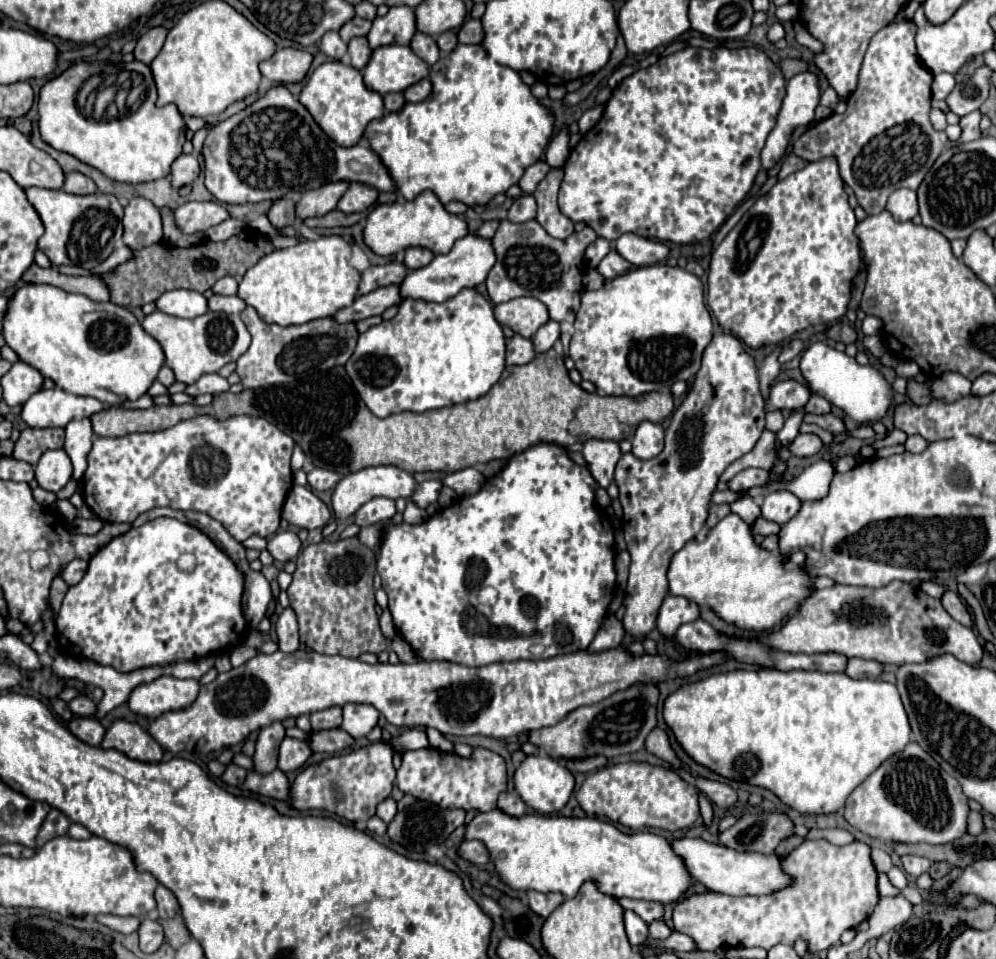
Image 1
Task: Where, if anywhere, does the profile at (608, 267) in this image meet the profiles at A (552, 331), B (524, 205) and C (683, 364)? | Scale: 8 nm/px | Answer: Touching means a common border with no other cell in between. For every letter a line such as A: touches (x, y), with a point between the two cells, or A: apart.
A: apart
B: apart
C: touches (618, 275)

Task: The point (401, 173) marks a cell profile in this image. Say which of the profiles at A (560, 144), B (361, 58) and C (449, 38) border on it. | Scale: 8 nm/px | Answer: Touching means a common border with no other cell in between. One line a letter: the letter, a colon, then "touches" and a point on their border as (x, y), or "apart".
A: touches (546, 145)
B: apart
C: touches (449, 51)

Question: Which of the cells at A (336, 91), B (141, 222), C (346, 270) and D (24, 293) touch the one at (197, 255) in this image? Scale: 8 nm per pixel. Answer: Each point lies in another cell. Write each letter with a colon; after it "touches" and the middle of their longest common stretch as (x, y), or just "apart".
A: apart
B: touches (147, 245)
C: touches (255, 263)
D: touches (121, 305)

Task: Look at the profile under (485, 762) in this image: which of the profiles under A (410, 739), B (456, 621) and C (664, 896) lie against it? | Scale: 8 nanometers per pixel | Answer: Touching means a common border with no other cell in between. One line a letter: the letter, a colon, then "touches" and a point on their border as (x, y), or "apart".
A: touches (414, 749)
B: apart
C: touches (487, 810)

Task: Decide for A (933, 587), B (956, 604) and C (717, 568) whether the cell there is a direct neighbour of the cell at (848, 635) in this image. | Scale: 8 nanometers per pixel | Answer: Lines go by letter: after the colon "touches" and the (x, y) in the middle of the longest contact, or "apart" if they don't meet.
A: touches (927, 593)
B: touches (953, 617)
C: touches (787, 616)

